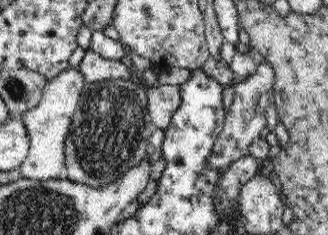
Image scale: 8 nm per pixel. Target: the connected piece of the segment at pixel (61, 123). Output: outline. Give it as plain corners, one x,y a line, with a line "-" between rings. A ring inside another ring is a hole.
77,68
65,69
45,85
39,105
20,116
30,144
27,157
19,165
23,178
35,181
59,178
66,165
65,141
85,85
86,80

